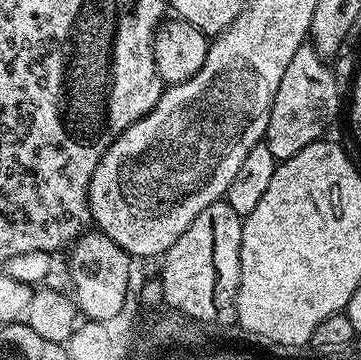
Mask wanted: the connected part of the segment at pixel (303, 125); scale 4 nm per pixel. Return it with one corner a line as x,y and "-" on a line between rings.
311,45
300,47
279,81
271,117
267,121
263,142
279,161
295,157
299,149
318,142
333,123
333,118
343,111
343,91
336,85
334,68

